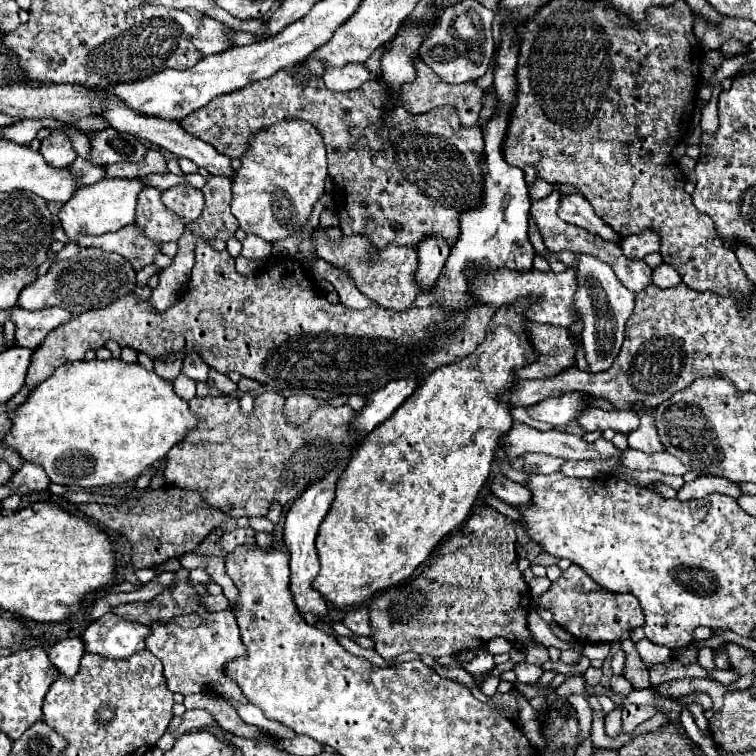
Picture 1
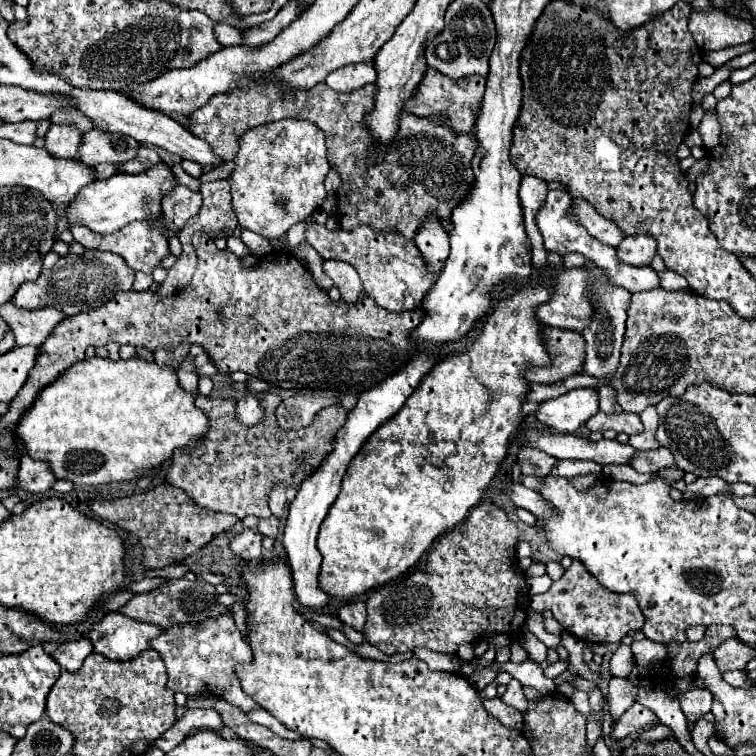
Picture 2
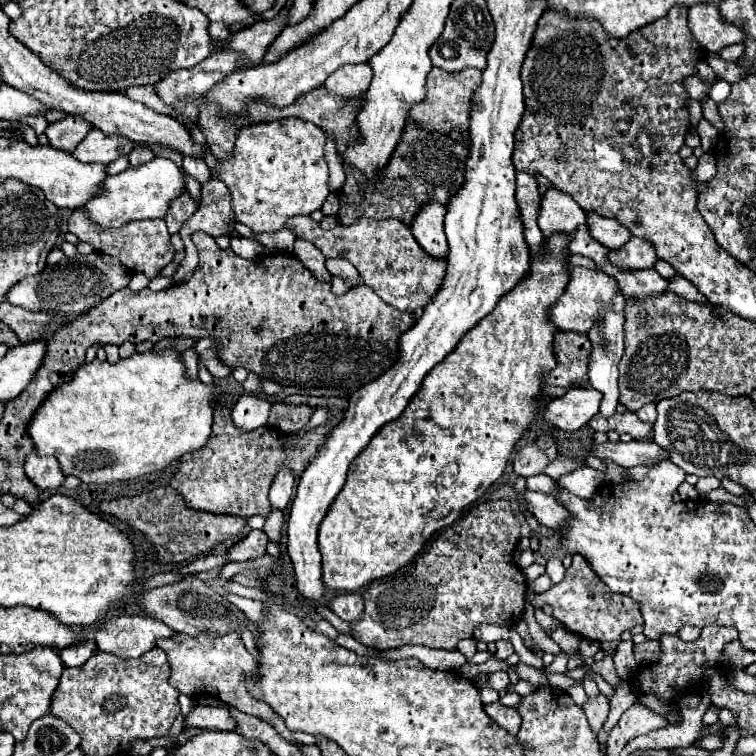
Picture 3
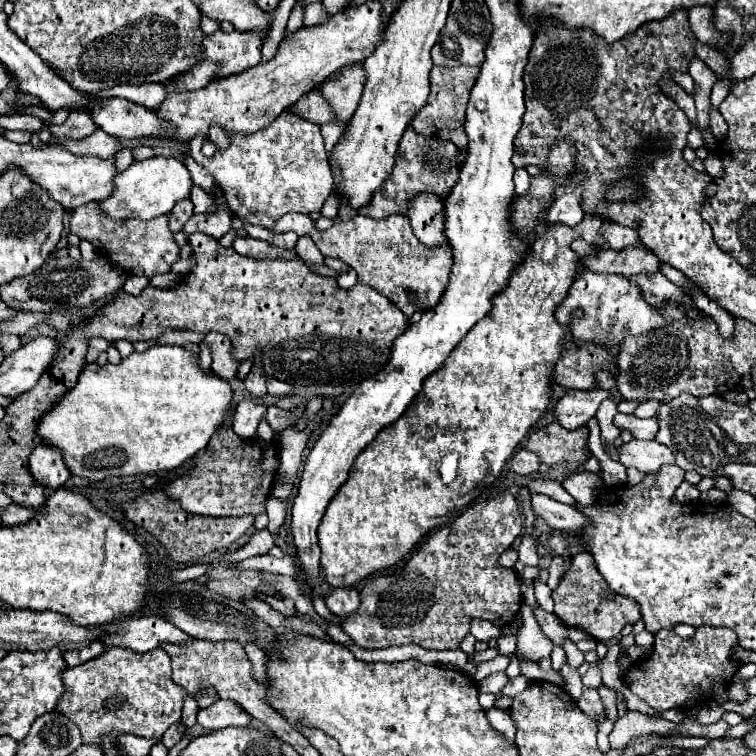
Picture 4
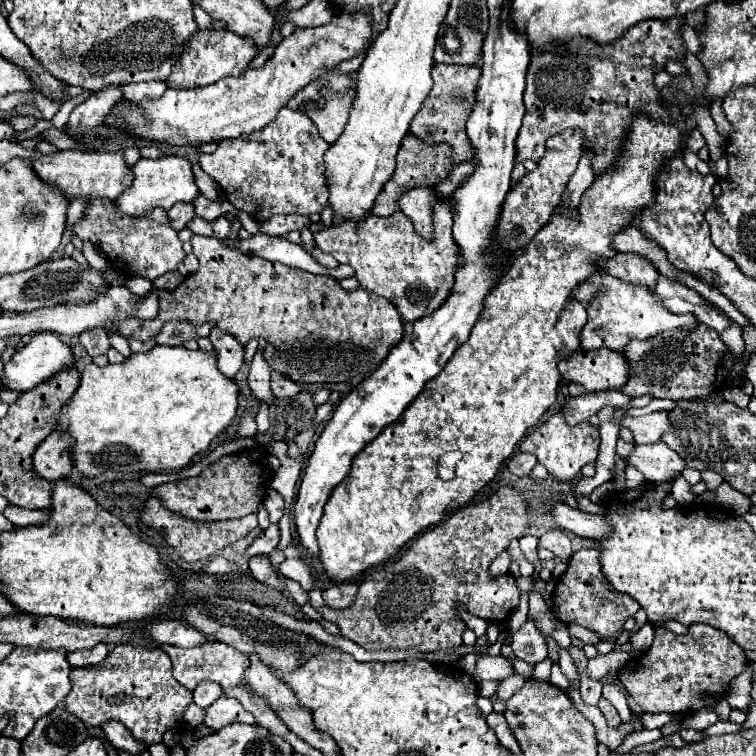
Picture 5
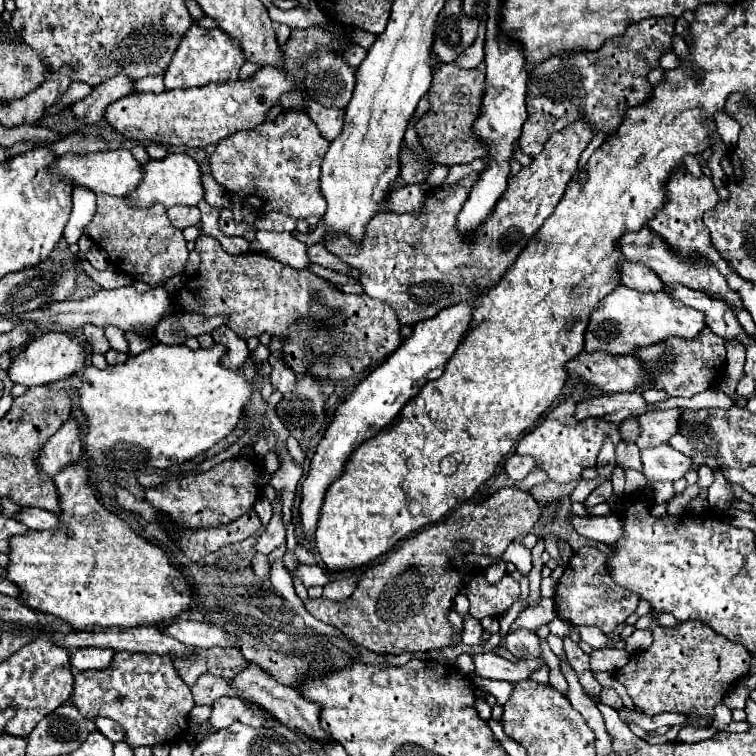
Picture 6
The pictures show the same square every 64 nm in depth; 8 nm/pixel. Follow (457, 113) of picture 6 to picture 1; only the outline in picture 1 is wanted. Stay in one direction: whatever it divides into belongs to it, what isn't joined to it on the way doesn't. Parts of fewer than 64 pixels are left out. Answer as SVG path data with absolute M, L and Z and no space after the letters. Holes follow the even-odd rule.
M420 58L416 60L416 68L418 68L418 78L412 84L400 88L400 104L408 112L412 112L412 114L426 114L426 112L430 112L432 108L438 108L438 106L454 106L458 110L462 126L478 126L480 124L478 120L480 120L484 90L480 86L476 86L476 82L464 82L464 84L442 82L438 78L438 74L432 68L428 68Z

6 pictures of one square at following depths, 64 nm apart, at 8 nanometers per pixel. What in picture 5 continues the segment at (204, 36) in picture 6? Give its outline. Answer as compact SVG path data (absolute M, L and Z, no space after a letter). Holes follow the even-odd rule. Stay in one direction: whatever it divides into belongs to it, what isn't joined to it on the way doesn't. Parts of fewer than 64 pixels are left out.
M198 30L188 40L184 52L178 56L172 66L172 74L166 80L168 88L198 88L206 84L214 84L226 76L240 76L250 60L256 56L252 50L252 42L240 38L228 30Z

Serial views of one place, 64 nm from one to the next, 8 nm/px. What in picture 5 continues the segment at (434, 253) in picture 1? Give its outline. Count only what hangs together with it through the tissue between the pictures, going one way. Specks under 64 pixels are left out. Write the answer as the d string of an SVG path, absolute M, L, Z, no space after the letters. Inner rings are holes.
M432 186L406 190L398 200L400 210L414 222L416 232L420 232L424 238L432 238L432 202L434 200L436 200L436 190Z

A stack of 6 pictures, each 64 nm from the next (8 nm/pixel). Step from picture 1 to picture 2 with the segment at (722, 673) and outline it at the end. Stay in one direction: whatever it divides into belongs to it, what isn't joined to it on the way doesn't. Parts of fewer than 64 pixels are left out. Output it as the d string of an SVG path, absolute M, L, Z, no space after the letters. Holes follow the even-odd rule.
M730 670L730 672L724 672L722 676L730 686L736 686L736 688L738 686L740 688L750 688L752 686L752 682L750 682L750 678L748 678L748 674L744 670Z

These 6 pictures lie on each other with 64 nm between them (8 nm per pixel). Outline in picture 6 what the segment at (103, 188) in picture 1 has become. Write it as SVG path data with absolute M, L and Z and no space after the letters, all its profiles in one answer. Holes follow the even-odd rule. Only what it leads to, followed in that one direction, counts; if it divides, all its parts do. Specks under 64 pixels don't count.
M168 154L164 160L150 160L144 166L144 178L140 186L128 198L132 204L138 204L138 206L154 206L158 202L164 204L166 208L172 208L176 204L198 206L198 202L204 200L200 166L188 154Z

